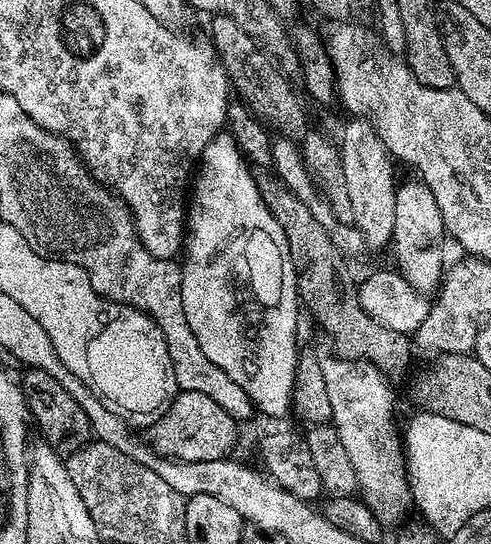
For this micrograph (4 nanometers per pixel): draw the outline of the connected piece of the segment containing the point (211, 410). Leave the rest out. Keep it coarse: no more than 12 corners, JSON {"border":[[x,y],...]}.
{"border":[[179,391],[144,439],[167,460],[216,462],[239,421]]}

